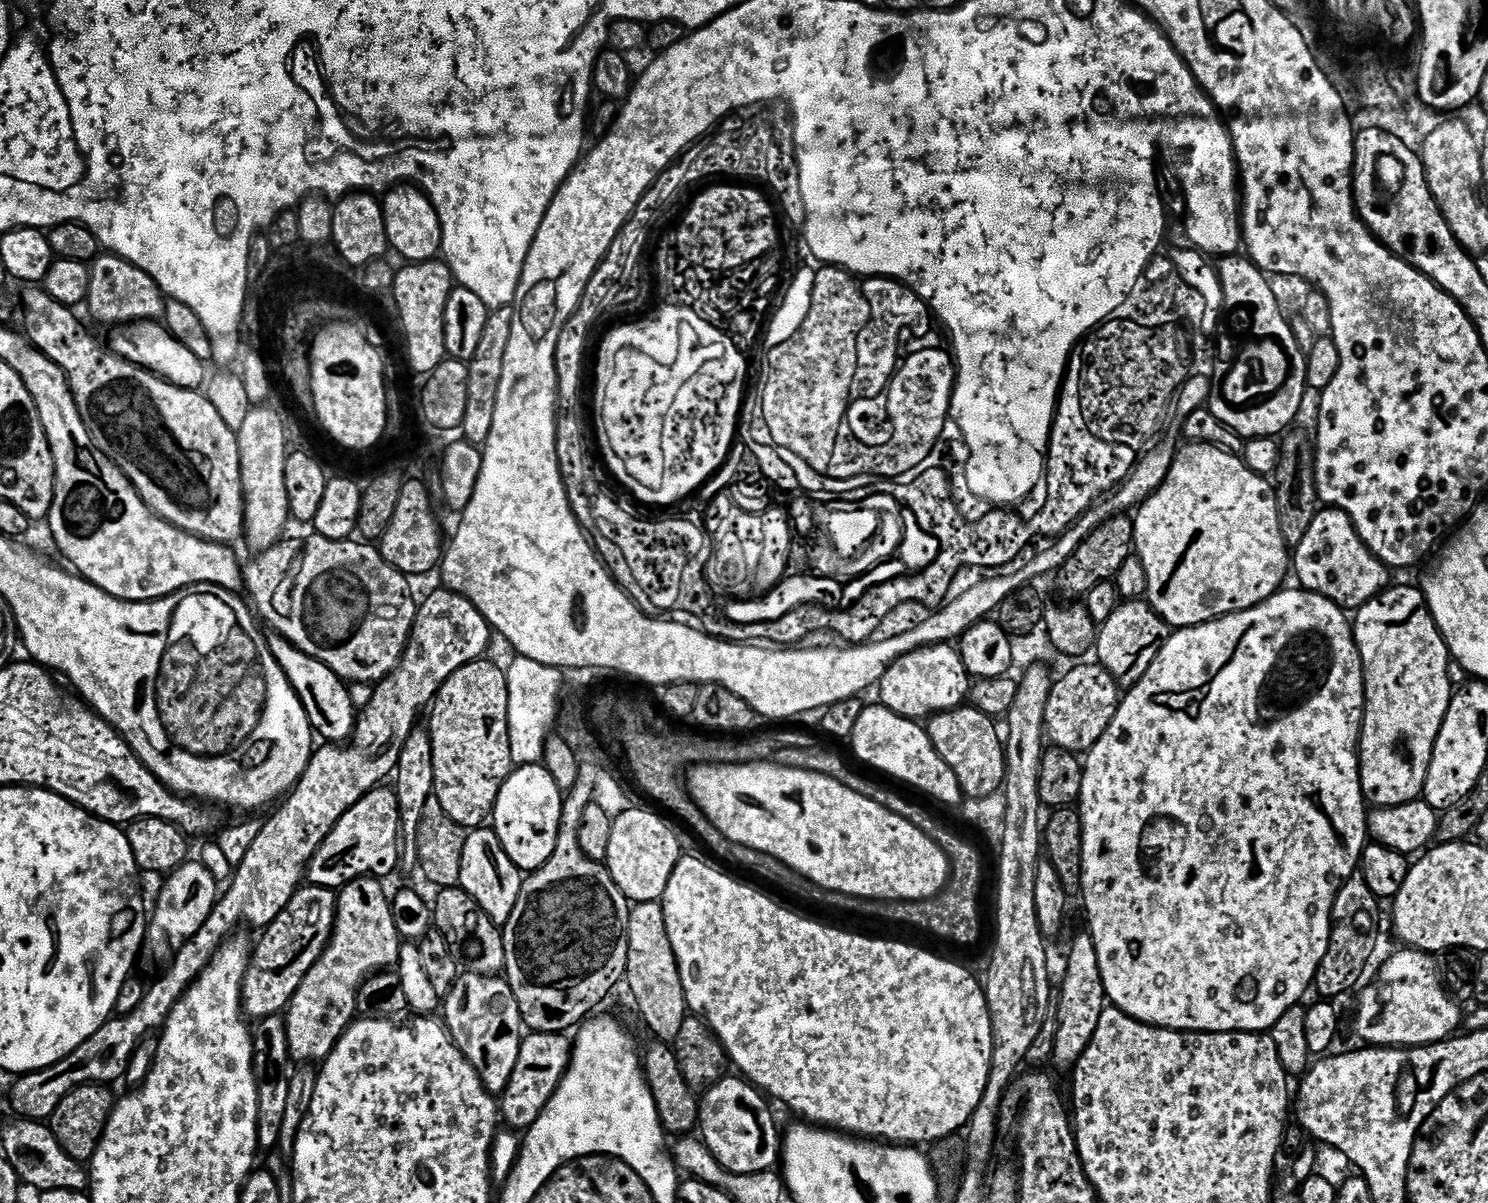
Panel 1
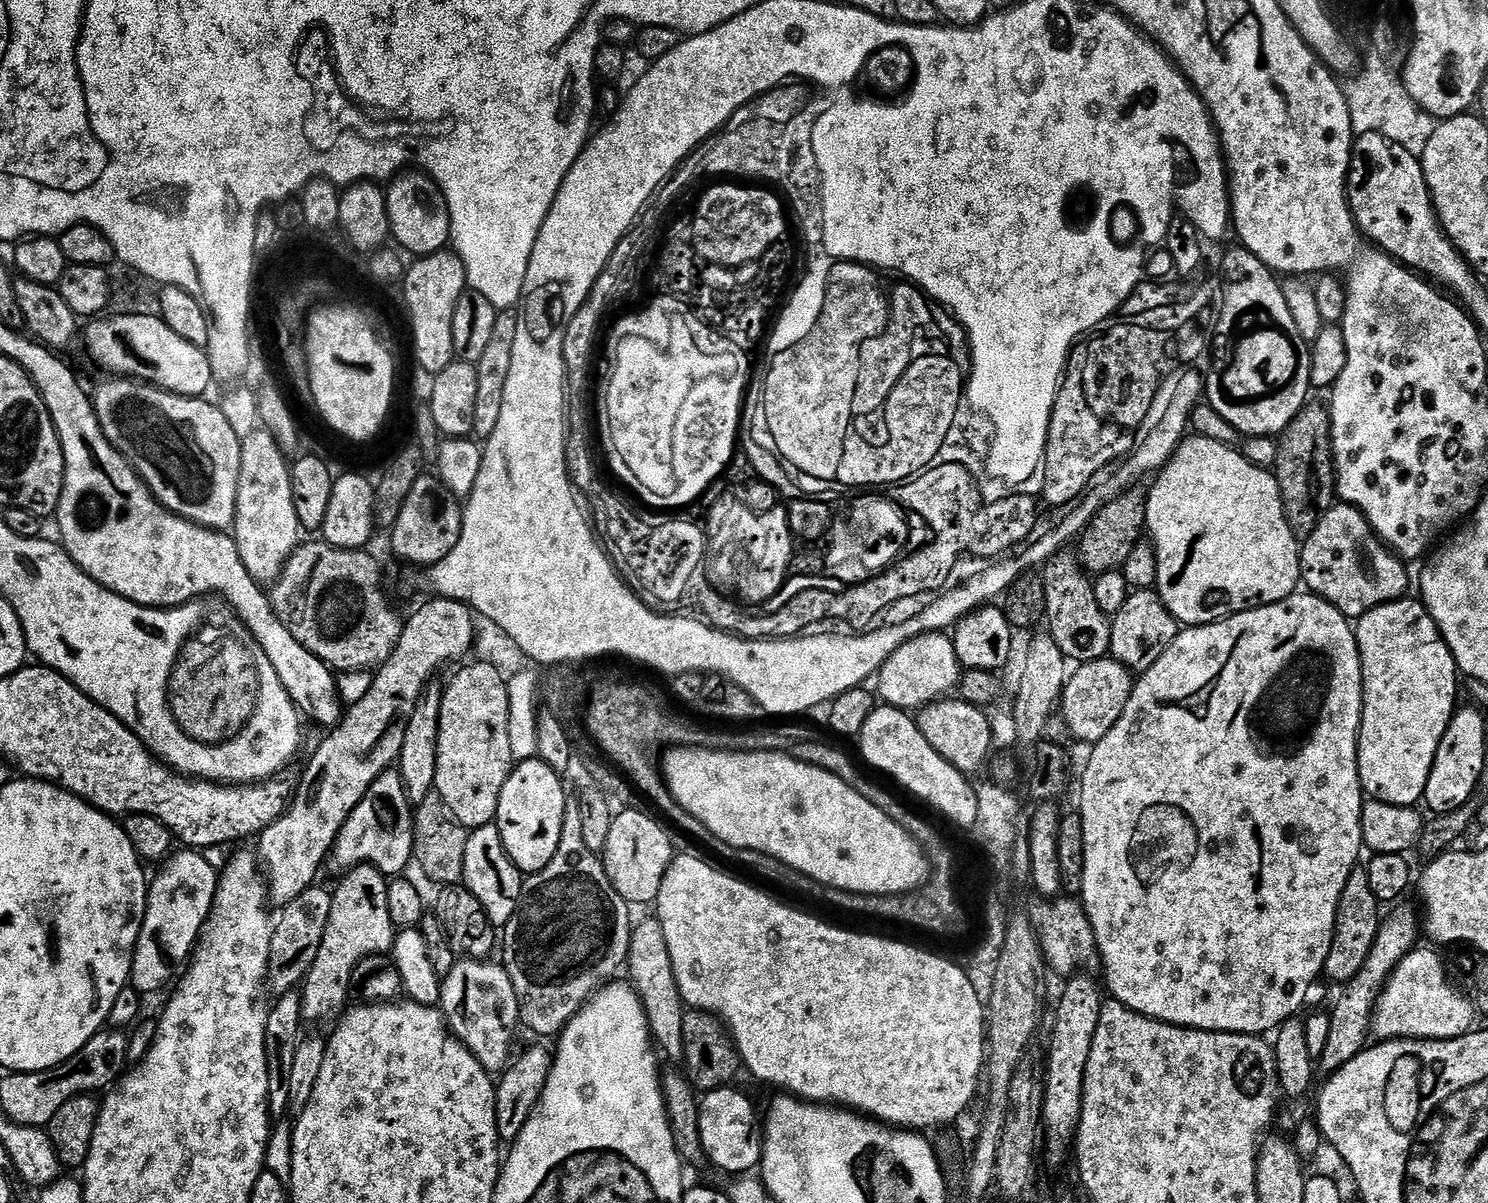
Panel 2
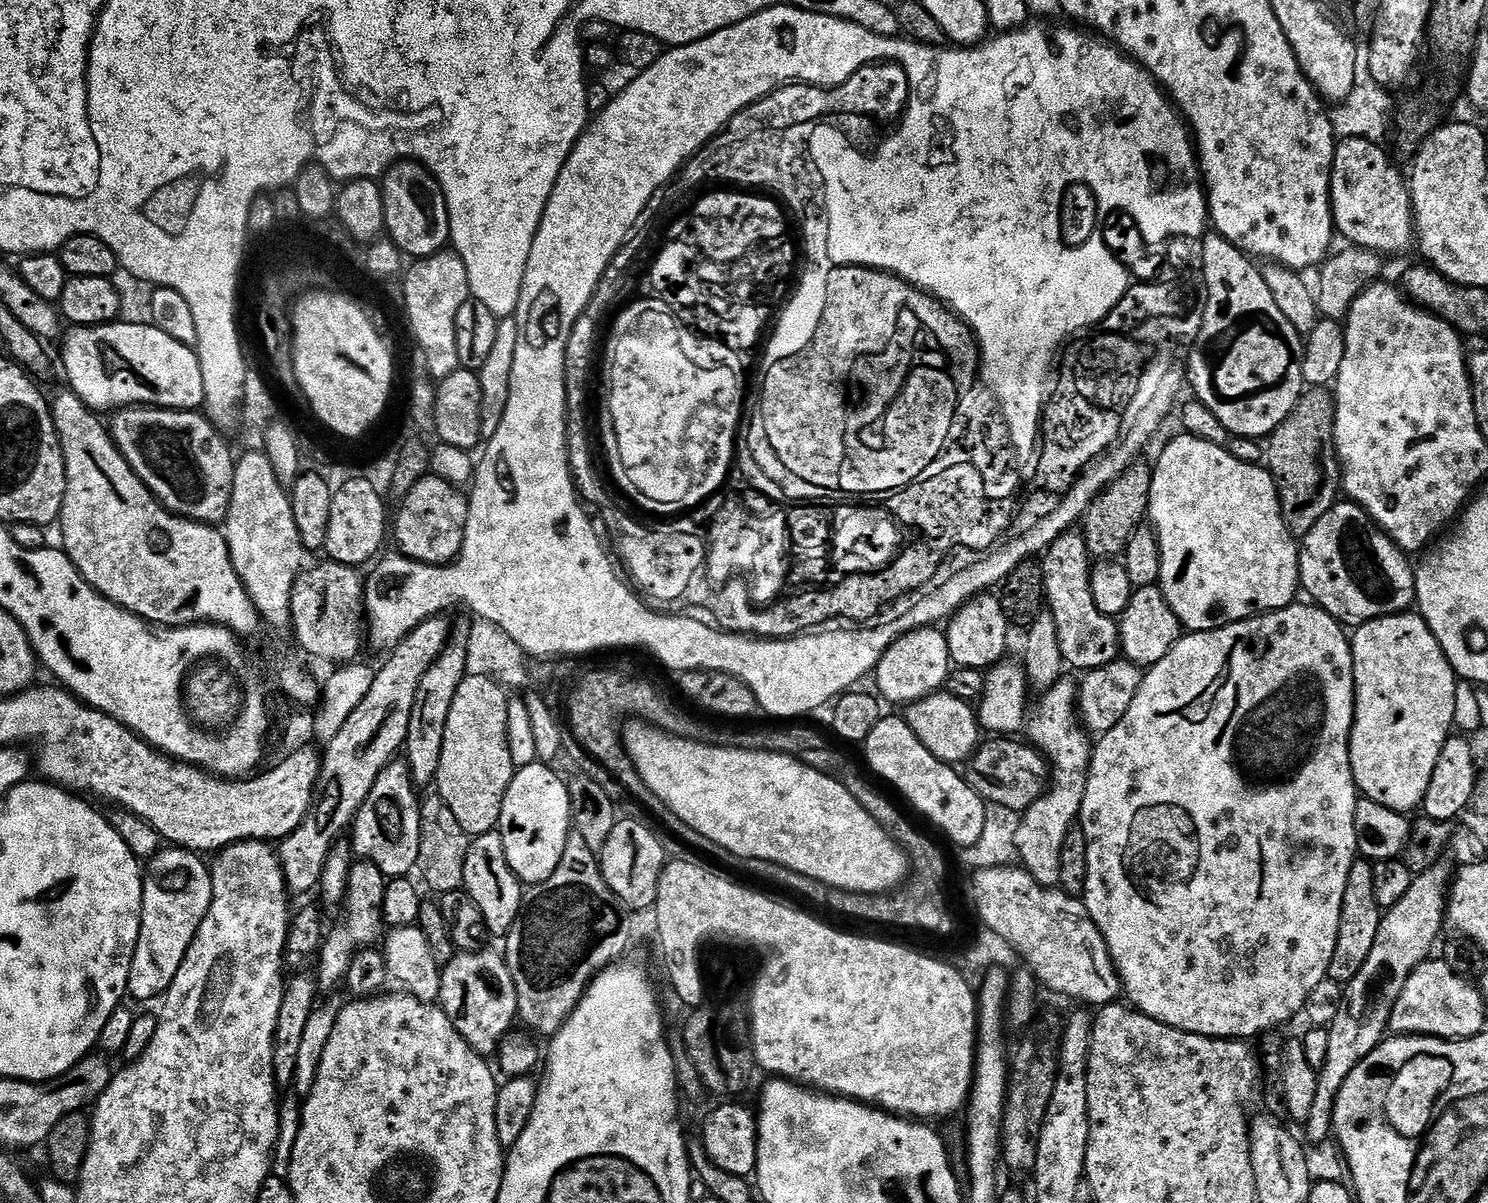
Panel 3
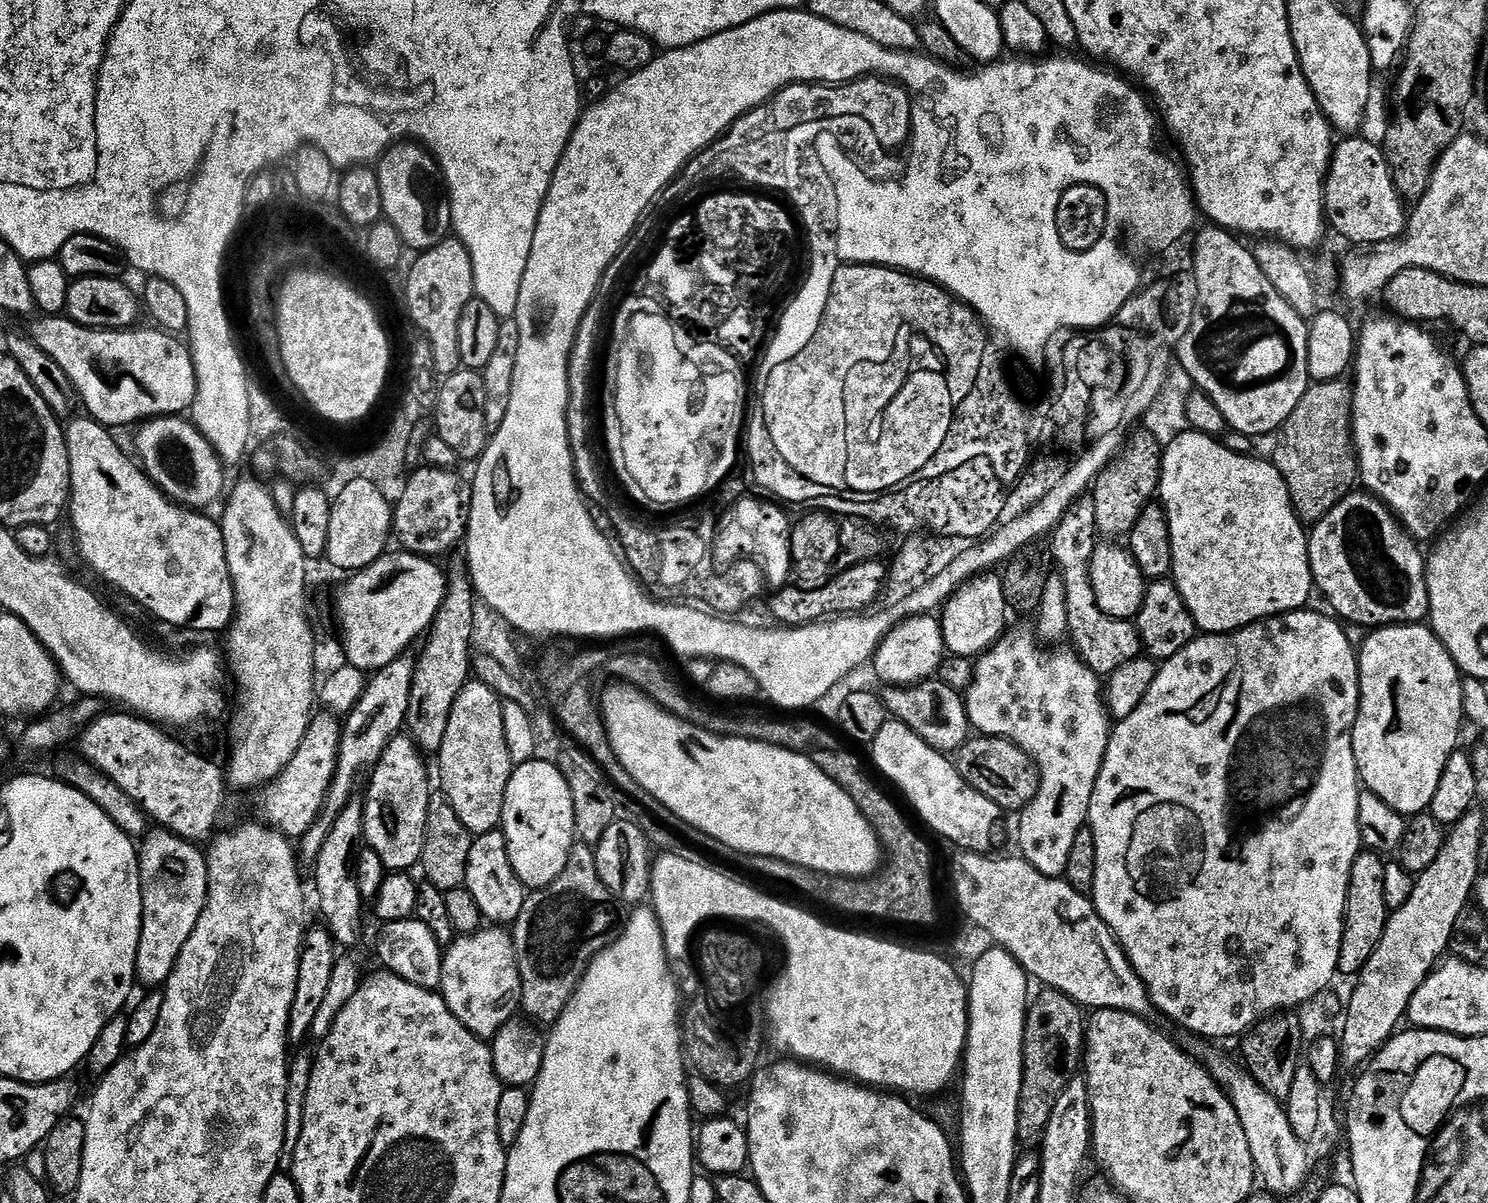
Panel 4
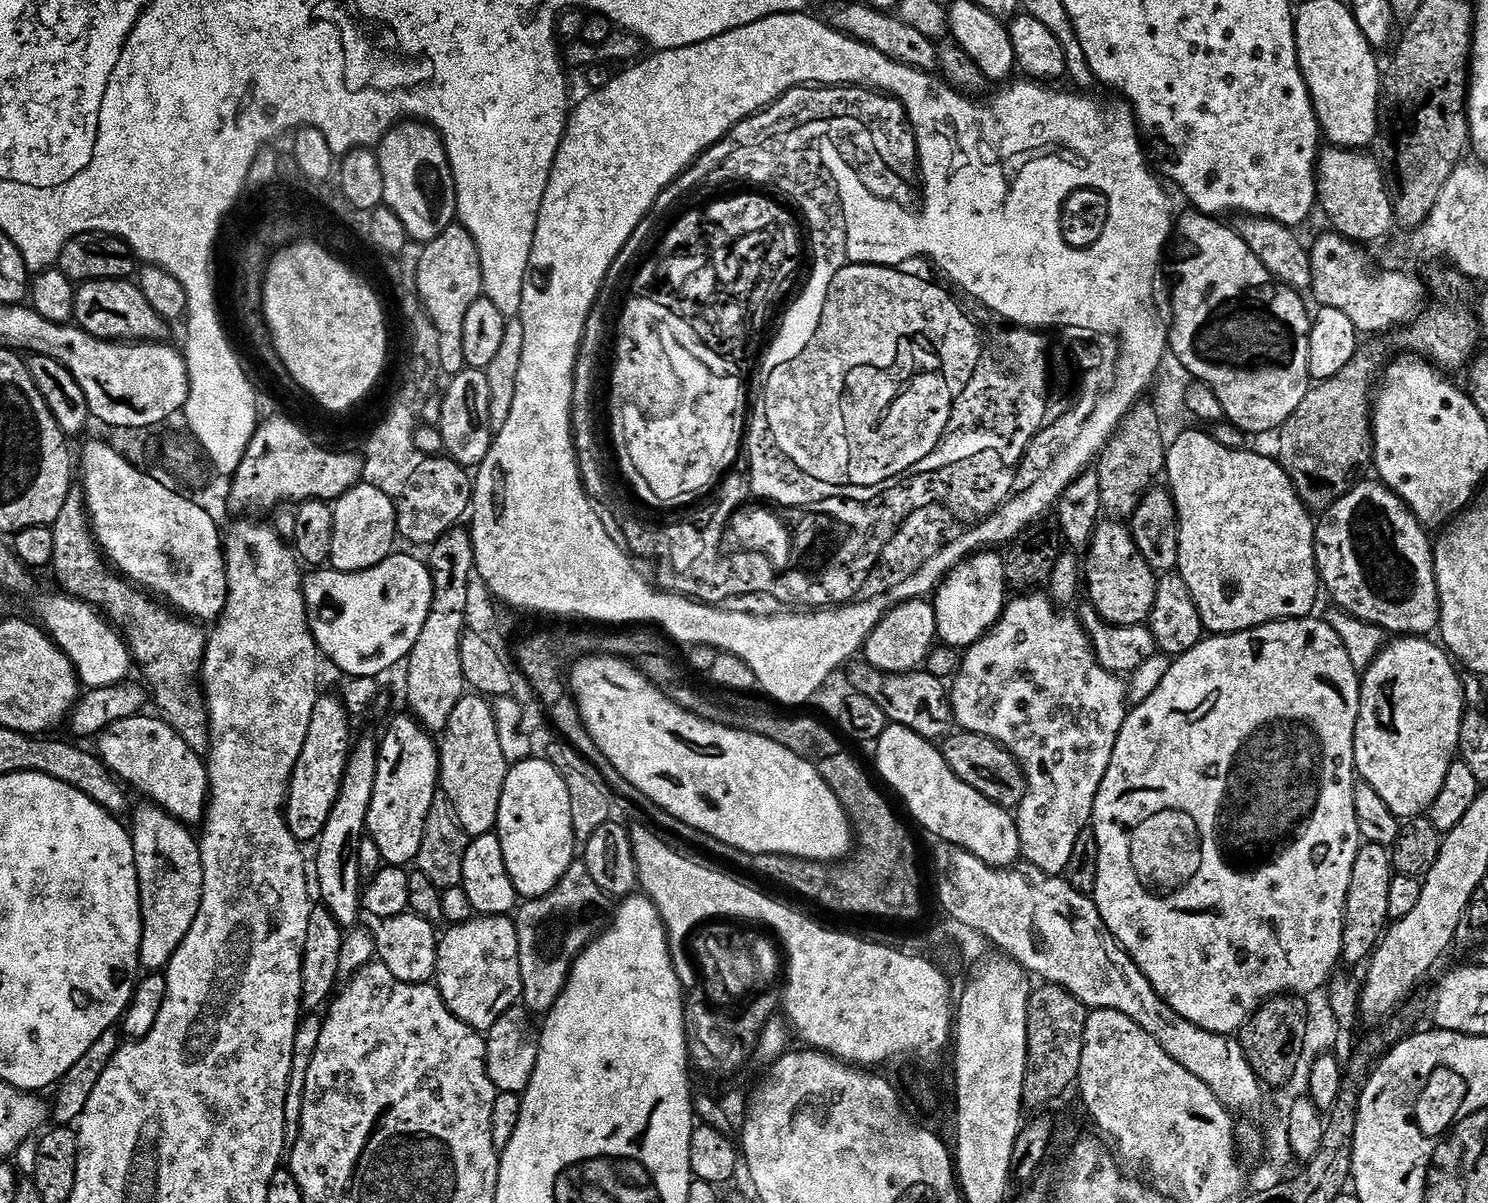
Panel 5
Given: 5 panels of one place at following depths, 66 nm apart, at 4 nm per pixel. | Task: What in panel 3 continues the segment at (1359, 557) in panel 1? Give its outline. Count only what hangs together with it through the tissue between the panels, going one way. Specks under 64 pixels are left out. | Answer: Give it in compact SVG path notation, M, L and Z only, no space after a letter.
M1355 502L1337 503L1330 520L1341 524L1344 528L1352 528L1353 534L1358 539L1368 540L1368 548L1372 551L1373 558L1380 563L1380 572L1384 575L1384 580L1371 580L1370 577L1363 576L1340 553L1338 545L1324 540L1324 535L1328 532L1329 521L1322 519L1302 537L1302 543L1299 545L1300 582L1303 591L1305 593L1308 591L1313 596L1309 597L1319 607L1325 608L1333 614L1339 614L1341 617L1349 616L1350 619L1356 620L1355 622L1373 620L1379 616L1411 609L1416 599L1416 574L1414 564L1408 561L1411 559L1406 555L1404 549L1400 548L1387 532L1377 530L1368 511Z

